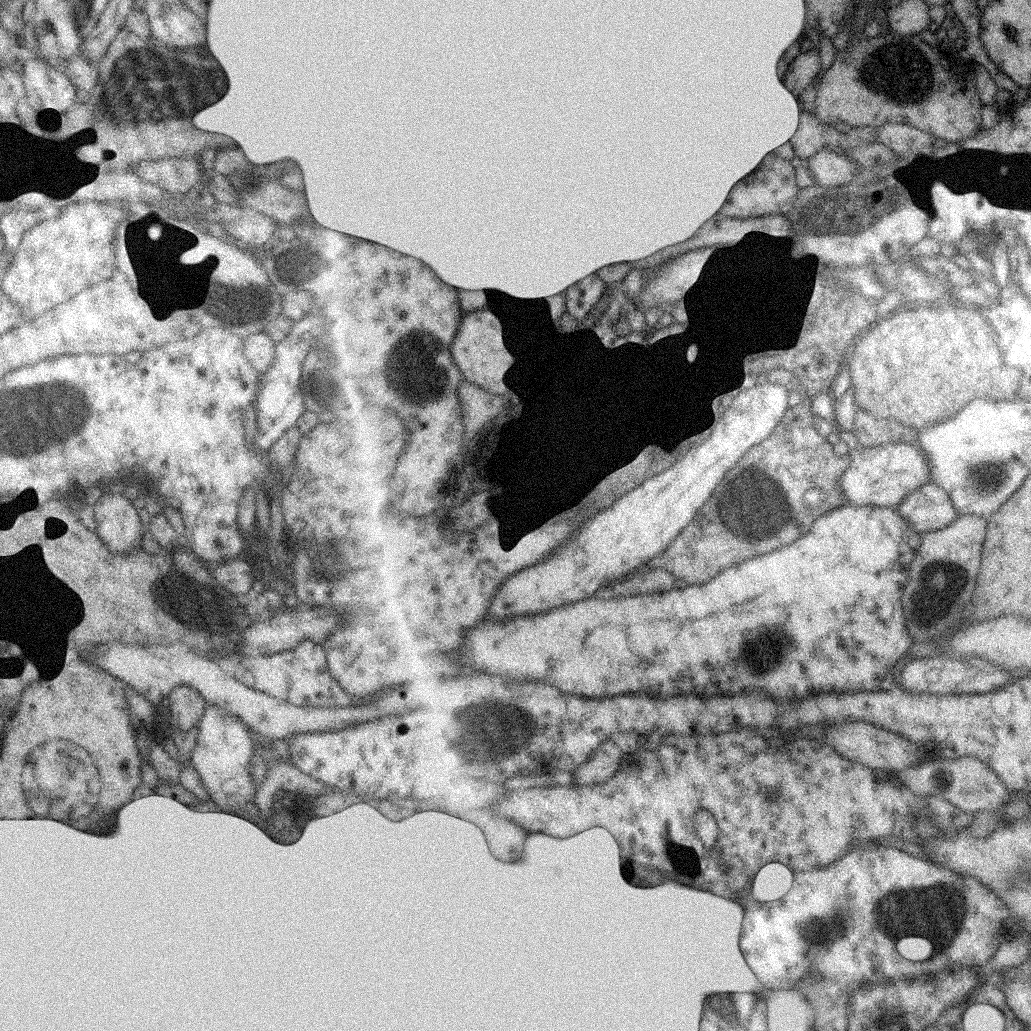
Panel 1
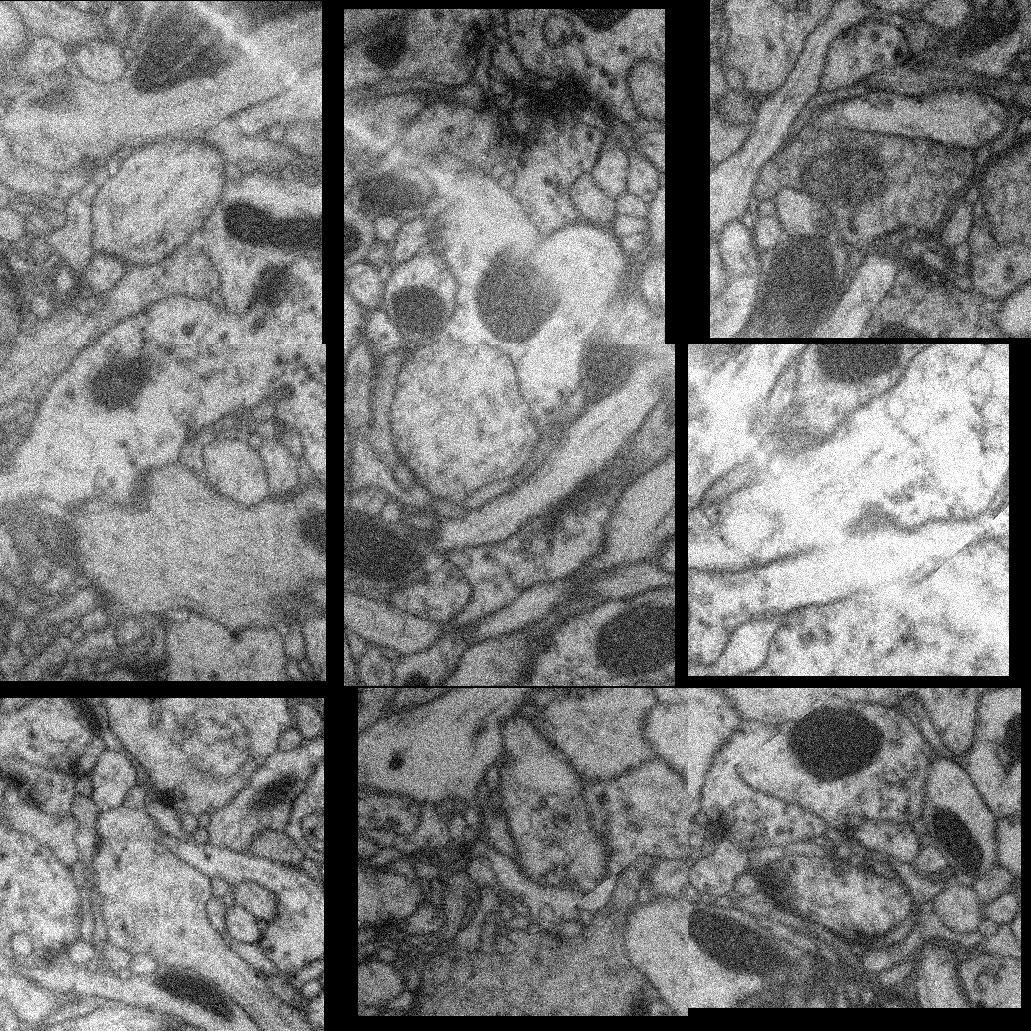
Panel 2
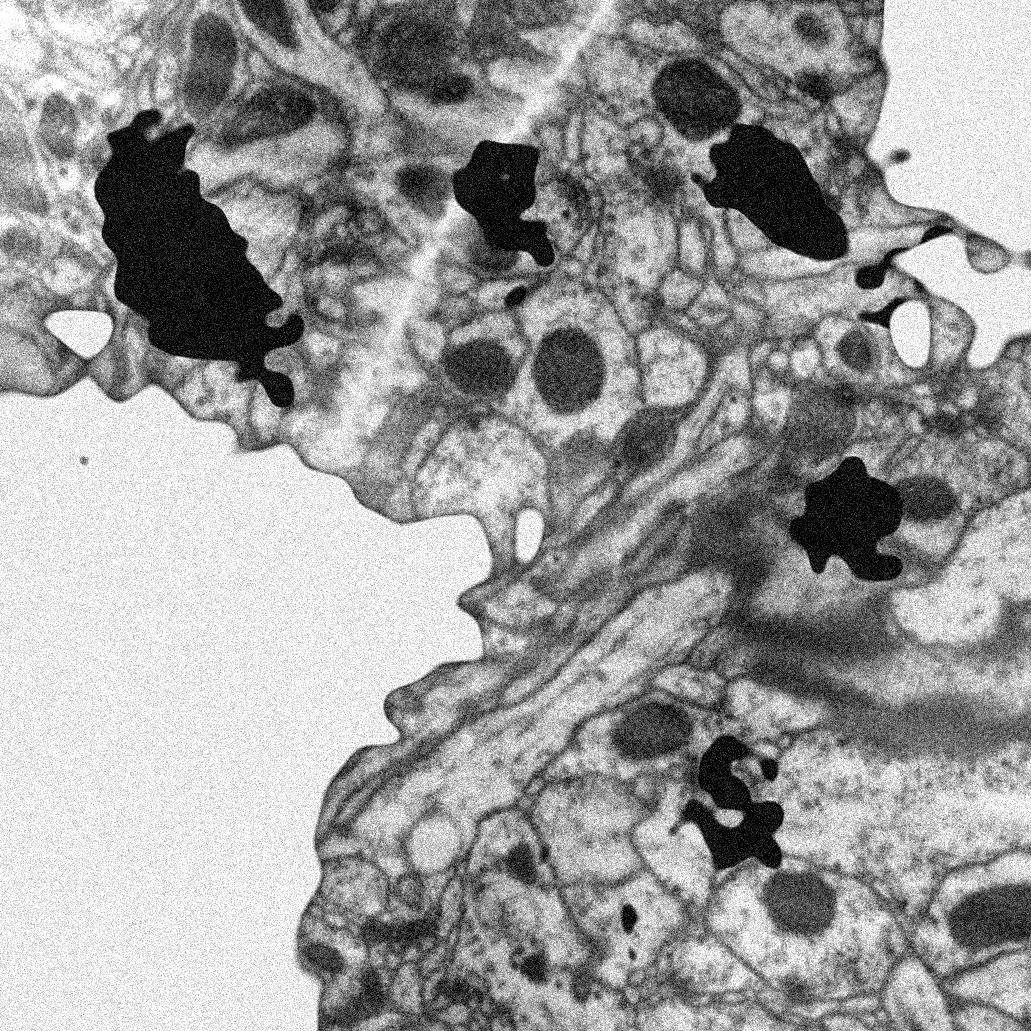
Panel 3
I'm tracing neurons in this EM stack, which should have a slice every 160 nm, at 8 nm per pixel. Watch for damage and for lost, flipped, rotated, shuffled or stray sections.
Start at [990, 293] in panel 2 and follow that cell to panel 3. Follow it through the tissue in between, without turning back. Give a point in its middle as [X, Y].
[1015, 416]

